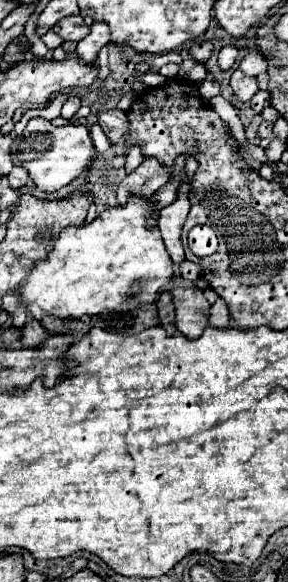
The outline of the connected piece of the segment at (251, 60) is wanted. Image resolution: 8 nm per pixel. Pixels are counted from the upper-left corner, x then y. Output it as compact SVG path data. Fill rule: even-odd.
M249 52L239 62L239 68L243 70L245 76L257 76L257 74L261 74L261 72L267 70L267 62L265 62L265 58L259 52Z

